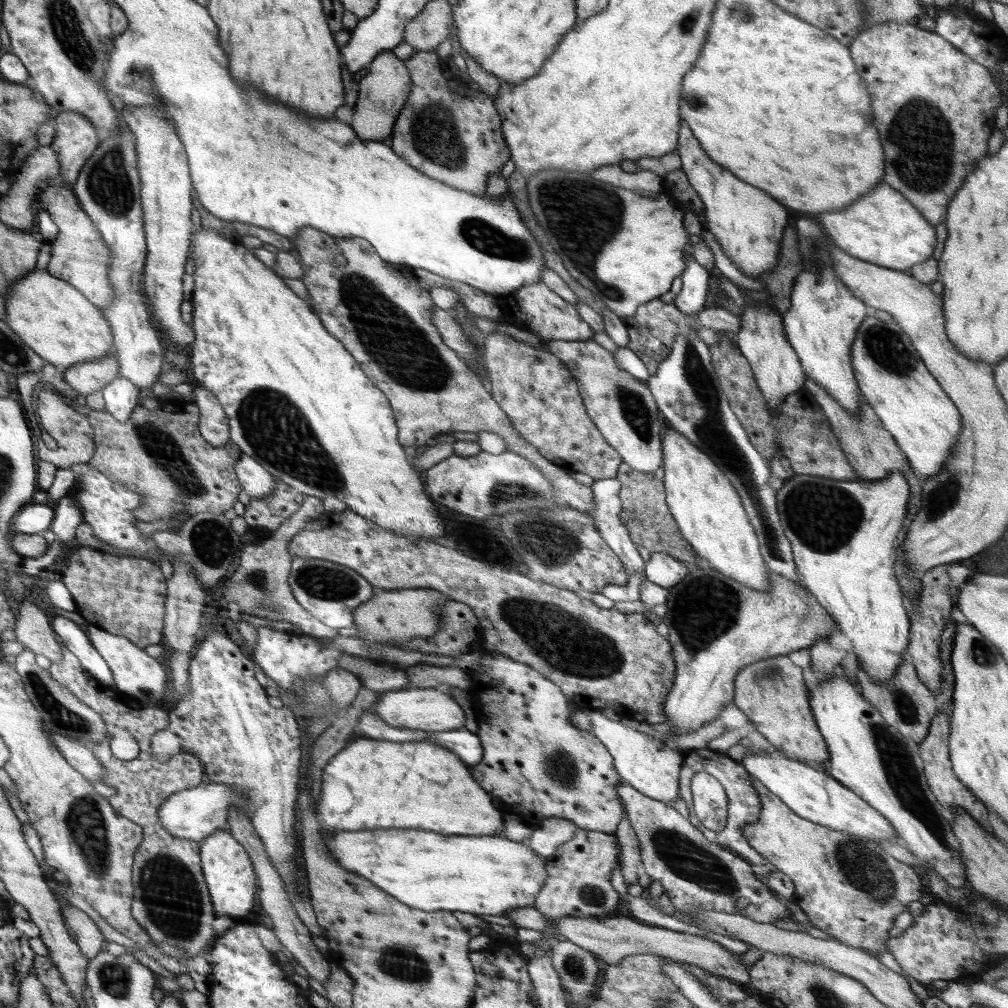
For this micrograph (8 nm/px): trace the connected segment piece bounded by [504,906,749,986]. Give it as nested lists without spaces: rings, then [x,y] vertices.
[[[534,906],[524,909],[512,909],[504,915],[514,922],[516,928],[542,931],[549,928],[549,926],[555,926],[555,930],[560,936],[564,936],[570,942],[590,951],[593,955],[596,954],[598,958],[601,958],[610,966],[618,964],[624,957],[633,954],[655,954],[668,957],[672,961],[696,965],[714,976],[728,978],[742,986],[749,982],[749,970],[741,964],[739,956],[734,956],[719,943],[697,935],[647,925],[632,916],[614,915],[605,919],[566,917],[557,921],[549,921]]]

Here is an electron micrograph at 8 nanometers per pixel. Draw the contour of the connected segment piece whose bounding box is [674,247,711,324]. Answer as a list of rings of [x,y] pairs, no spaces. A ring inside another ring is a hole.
[[[694,247],[688,250],[686,259],[686,270],[682,272],[682,289],[675,298],[675,305],[681,313],[684,313],[689,320],[706,306],[708,296],[708,282],[711,274],[694,259]]]

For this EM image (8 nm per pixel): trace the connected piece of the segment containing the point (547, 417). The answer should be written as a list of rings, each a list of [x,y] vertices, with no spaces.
[[[499,331],[490,333],[486,337],[482,360],[491,383],[489,389],[491,396],[507,413],[511,425],[523,440],[534,446],[552,464],[566,472],[584,472],[594,481],[617,476],[617,470],[623,463],[621,454],[606,442],[595,422],[589,417],[579,393],[578,383],[558,357],[543,348],[534,348],[530,344],[516,342],[516,338]]]

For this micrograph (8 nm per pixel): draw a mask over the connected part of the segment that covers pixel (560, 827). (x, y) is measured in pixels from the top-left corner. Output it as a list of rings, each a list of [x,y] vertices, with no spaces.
[[[550,817],[542,824],[534,824],[534,832],[528,846],[541,858],[549,857],[559,844],[568,842],[579,827],[565,818]]]

